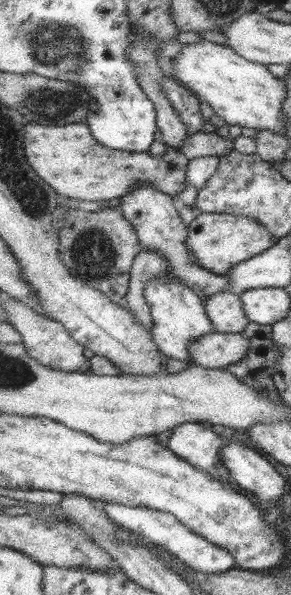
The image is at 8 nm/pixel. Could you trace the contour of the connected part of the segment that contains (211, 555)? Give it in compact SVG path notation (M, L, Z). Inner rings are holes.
M94 501L94 506L98 510L108 513L110 518L123 528L139 532L146 541L159 544L166 551L175 555L181 562L189 564L194 570L204 572L205 574L216 574L237 568L236 559L231 552L228 552L221 546L212 544L207 538L190 530L172 513L162 512L158 509L144 508L144 506L136 506L134 508L134 506L124 506L124 504L116 504L116 502Z

